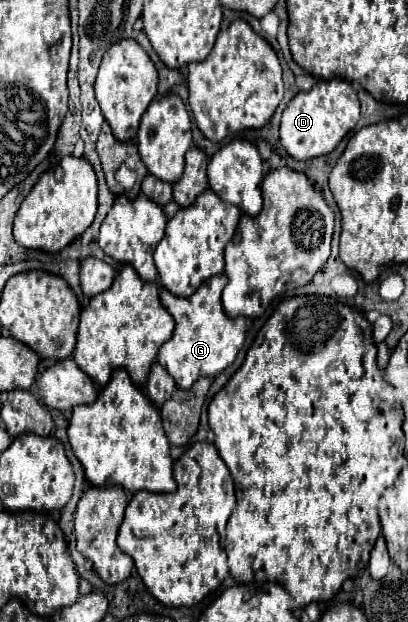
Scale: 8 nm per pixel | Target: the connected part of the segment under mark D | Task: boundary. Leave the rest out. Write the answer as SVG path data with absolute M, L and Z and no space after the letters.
M318 80L312 90L298 92L282 112L280 142L296 160L310 160L330 154L340 140L356 126L360 118L360 102L348 80Z

